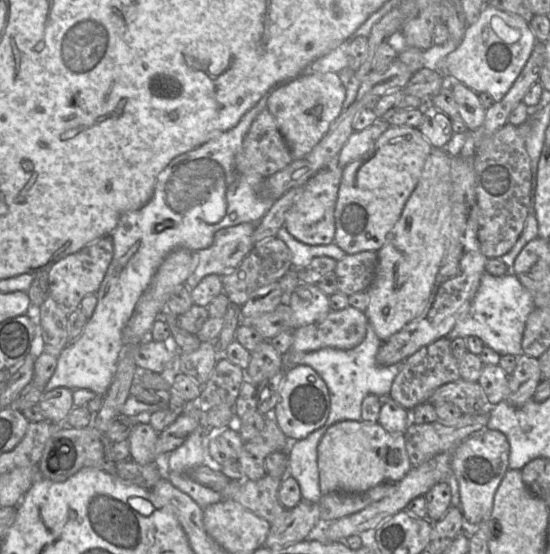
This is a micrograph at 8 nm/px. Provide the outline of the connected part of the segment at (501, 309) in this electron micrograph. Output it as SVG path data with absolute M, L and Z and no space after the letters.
M485 271L467 313L460 318L447 338L451 341L458 337L477 336L500 356L520 356L524 353L521 343L525 324L532 310L531 294L512 271L505 276L493 276Z

